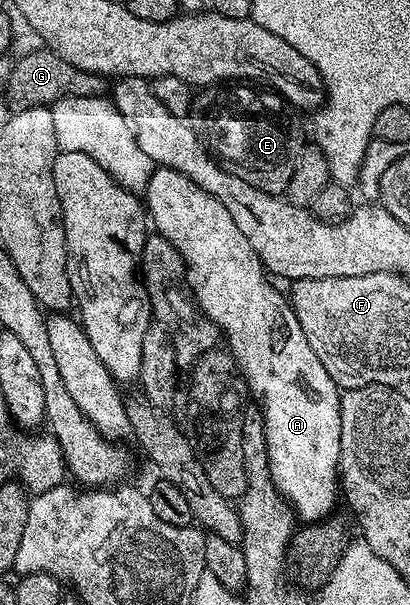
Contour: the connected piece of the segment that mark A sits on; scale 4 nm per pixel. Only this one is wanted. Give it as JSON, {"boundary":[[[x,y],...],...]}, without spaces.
{"boundary":[[[153,167],[150,182],[143,190],[142,200],[146,205],[146,216],[151,227],[162,238],[166,238],[166,242],[170,242],[174,250],[178,250],[195,307],[220,329],[225,341],[228,339],[227,351],[236,359],[247,391],[251,395],[253,392],[260,399],[258,412],[264,417],[268,469],[274,486],[291,504],[293,513],[301,521],[327,520],[333,515],[335,508],[332,507],[336,504],[336,496],[338,500],[342,390],[334,382],[334,378],[326,374],[326,366],[322,366],[318,354],[310,350],[310,342],[306,342],[306,334],[302,334],[302,326],[294,314],[289,297],[285,293],[283,296],[271,284],[273,281],[263,262],[258,254],[254,254],[254,246],[246,242],[242,230],[238,230],[234,218],[230,218],[226,206],[222,206],[218,198],[210,198],[210,194],[206,194],[202,186],[194,186],[194,182],[186,178],[186,174],[178,174],[178,170],[173,168]]]}

